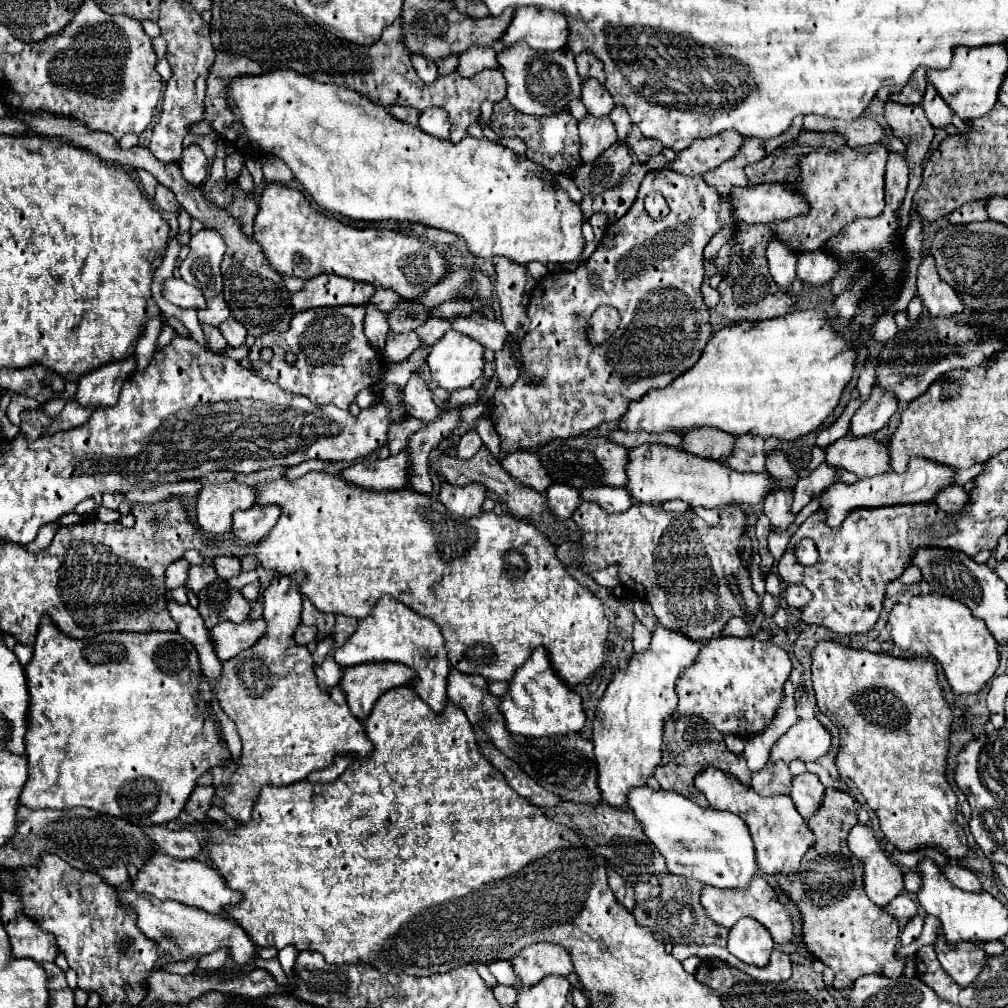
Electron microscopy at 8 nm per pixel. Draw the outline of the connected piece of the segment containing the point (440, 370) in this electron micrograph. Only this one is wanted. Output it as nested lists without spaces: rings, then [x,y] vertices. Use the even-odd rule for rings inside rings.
[[[448,331],[426,359],[432,379],[444,391],[456,391],[470,387],[484,369],[484,347],[464,333]]]

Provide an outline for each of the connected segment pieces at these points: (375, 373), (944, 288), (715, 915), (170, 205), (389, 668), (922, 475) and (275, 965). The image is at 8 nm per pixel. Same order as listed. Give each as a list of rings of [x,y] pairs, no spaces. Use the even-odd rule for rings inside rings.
[[[362,305],[300,311],[294,315],[290,329],[286,333],[282,335],[270,333],[256,339],[256,343],[250,347],[248,353],[248,359],[252,361],[252,369],[262,379],[282,387],[282,391],[306,395],[312,403],[318,405],[332,403],[340,409],[348,409],[356,393],[382,381],[386,371],[384,353],[372,347],[362,331],[364,317],[366,317],[366,307]],[[262,347],[274,349],[274,357],[270,363],[260,361],[258,353]],[[280,351],[296,353],[298,357],[296,363],[288,365],[284,357],[278,357]]]
[[[930,253],[922,257],[916,285],[918,285],[918,295],[932,317],[952,317],[956,313],[962,313],[964,305],[958,293],[938,277],[934,269],[934,257]]]
[[[754,877],[754,881],[750,883],[748,889],[744,891],[730,891],[730,889],[716,889],[716,887],[704,887],[702,889],[702,897],[700,897],[704,909],[708,911],[710,919],[714,919],[716,923],[724,925],[724,927],[732,927],[738,919],[742,917],[752,917],[756,921],[760,921],[772,935],[772,939],[776,943],[792,943],[794,941],[794,925],[792,925],[792,915],[788,913],[788,909],[778,901],[776,891],[772,889],[772,885],[764,879],[764,877]]]
[[[156,185],[154,203],[156,203],[160,209],[164,209],[164,211],[170,211],[170,213],[178,211],[178,203],[176,203],[174,193],[172,193],[172,191],[168,191],[168,189],[166,189],[166,187],[162,187],[162,185]]]
[[[365,663],[345,668],[340,687],[344,689],[348,697],[348,707],[352,715],[364,721],[384,691],[398,687],[398,685],[406,685],[410,679],[414,679],[414,671],[410,671],[406,665],[401,663]]]
[[[918,457],[918,459],[910,461],[906,473],[882,473],[876,477],[860,479],[852,485],[832,483],[830,487],[826,487],[826,491],[818,493],[816,499],[820,503],[820,511],[826,515],[826,519],[824,519],[826,527],[838,529],[844,523],[846,515],[850,515],[850,511],[854,511],[856,507],[874,509],[874,507],[888,507],[888,505],[900,505],[900,503],[932,501],[940,489],[952,485],[952,479],[954,479],[954,473],[950,467],[942,467],[938,463],[932,463],[928,459]]]
[[[272,957],[272,959],[258,959],[256,965],[258,965],[258,967],[266,967],[268,971],[272,971],[272,973],[278,977],[278,983],[284,983],[284,981],[286,981],[286,973],[282,971],[278,957]]]

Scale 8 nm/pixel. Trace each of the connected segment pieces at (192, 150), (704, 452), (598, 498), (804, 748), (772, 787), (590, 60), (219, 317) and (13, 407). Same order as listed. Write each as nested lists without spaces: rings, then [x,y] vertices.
[[[190,145],[188,149],[184,149],[180,169],[186,181],[190,181],[192,185],[202,185],[202,179],[208,175],[208,159],[198,145]]]
[[[694,429],[684,433],[684,451],[706,457],[706,459],[716,459],[716,461],[726,461],[734,453],[734,435],[724,433],[720,429]]]
[[[612,487],[584,489],[582,499],[600,503],[600,507],[606,509],[608,513],[622,513],[634,505],[634,499],[628,495],[626,489],[612,489]]]
[[[798,719],[796,725],[792,725],[772,747],[772,761],[816,761],[822,755],[830,751],[832,735],[830,731],[818,721],[818,719]]]
[[[766,763],[764,769],[752,773],[752,787],[760,795],[778,795],[790,791],[792,773],[786,763]]]
[[[592,53],[576,55],[576,65],[578,65],[578,73],[582,75],[582,79],[598,79],[602,85],[606,83],[602,63]]]
[[[214,297],[208,301],[208,307],[198,309],[198,319],[200,323],[206,323],[206,325],[220,325],[228,317],[230,317],[230,309],[222,297]]]
[[[12,394],[11,402],[6,410],[6,416],[16,426],[20,426],[19,422],[19,413],[21,413],[24,409],[36,409],[40,405],[39,403],[27,397],[26,395]]]

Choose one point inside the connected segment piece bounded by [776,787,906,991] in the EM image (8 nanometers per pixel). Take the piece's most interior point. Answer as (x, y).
(842, 927)

